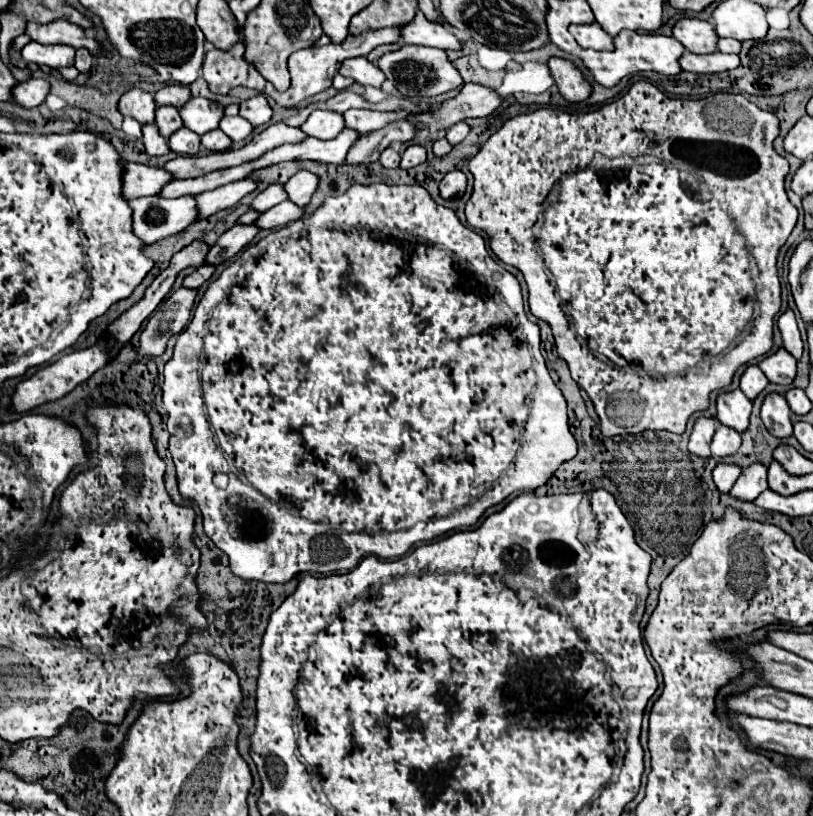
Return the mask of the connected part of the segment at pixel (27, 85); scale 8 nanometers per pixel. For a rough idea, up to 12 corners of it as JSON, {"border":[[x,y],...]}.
{"border":[[32,78],[16,86],[14,100],[36,108],[50,94],[50,82]]}

